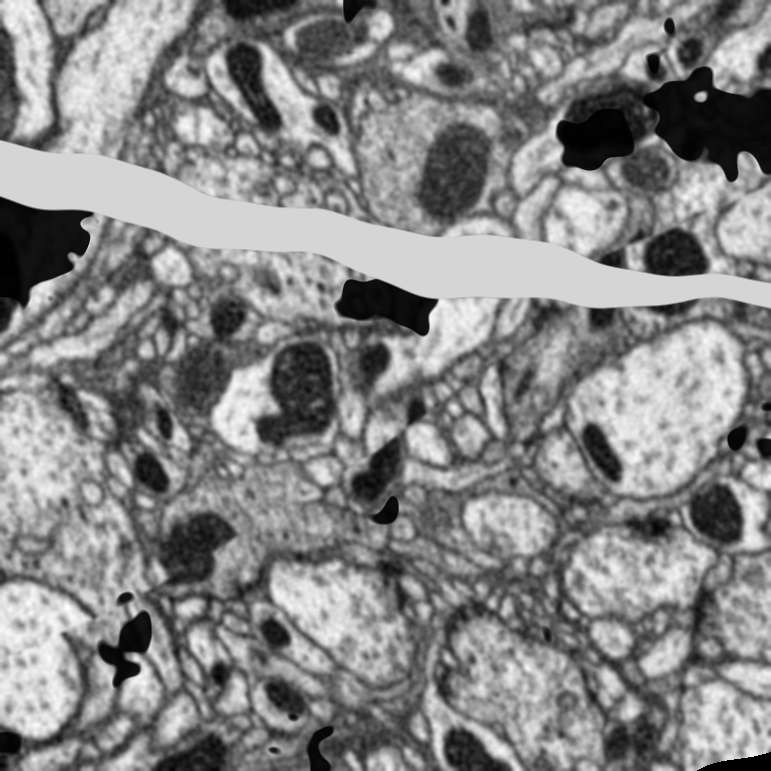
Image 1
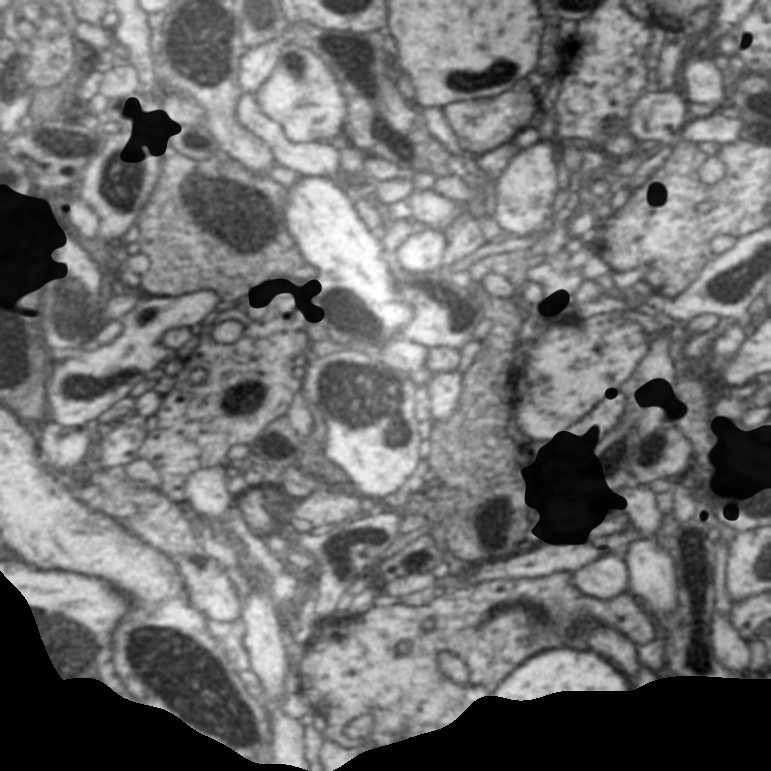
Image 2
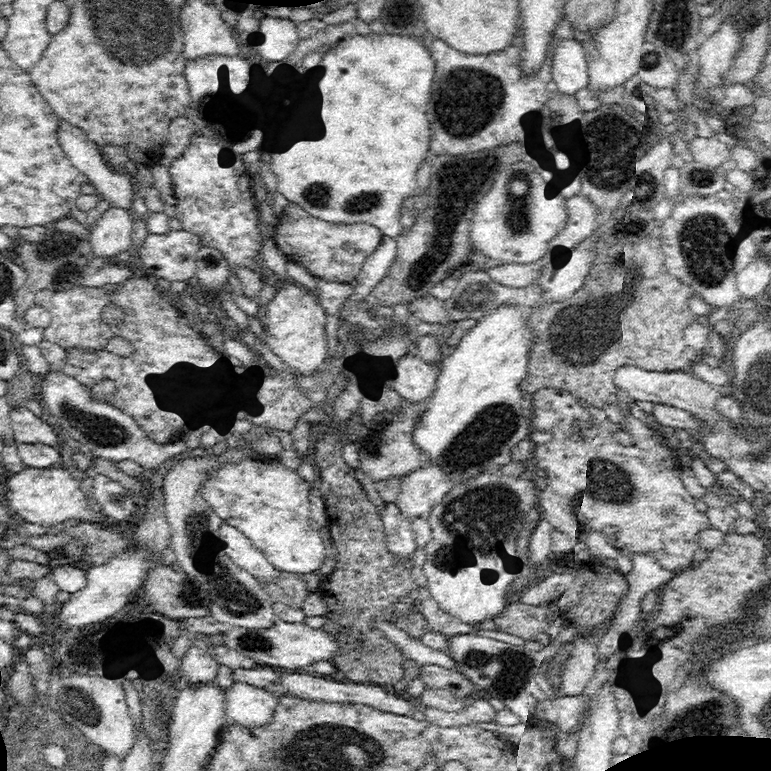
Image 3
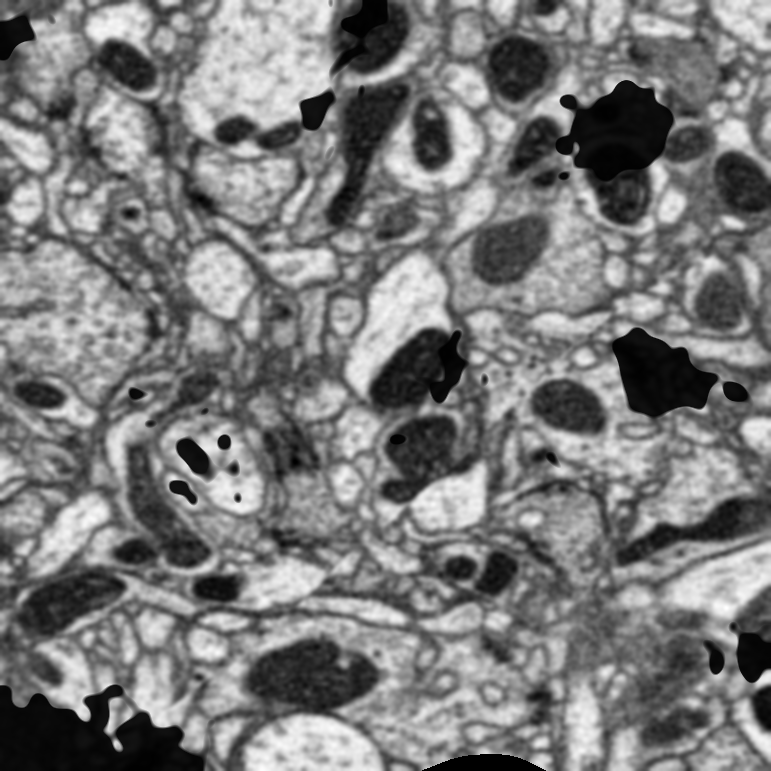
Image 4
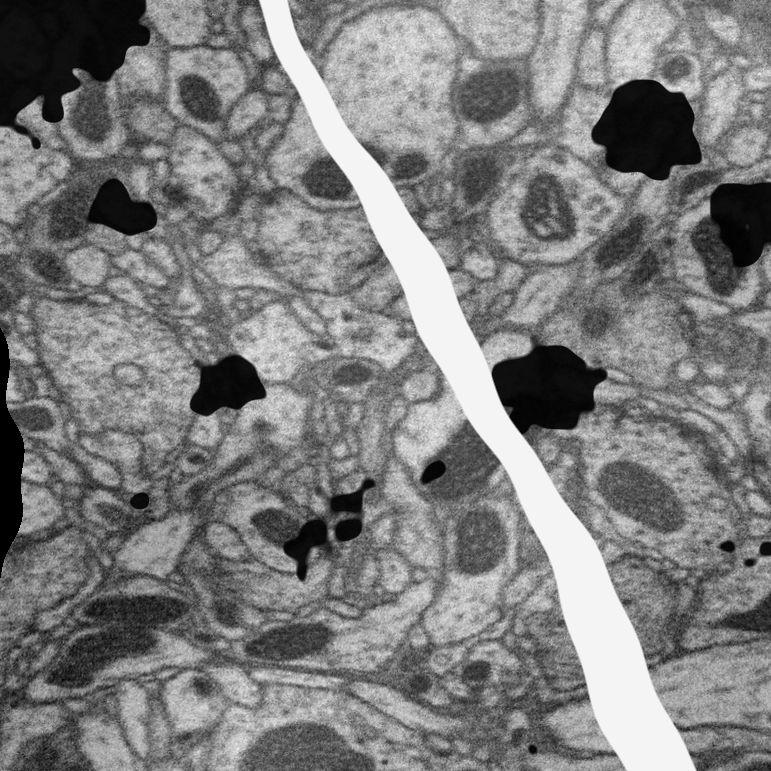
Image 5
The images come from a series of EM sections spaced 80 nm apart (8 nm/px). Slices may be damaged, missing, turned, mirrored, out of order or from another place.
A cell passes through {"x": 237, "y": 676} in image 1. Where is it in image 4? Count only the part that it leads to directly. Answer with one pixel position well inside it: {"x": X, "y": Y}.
{"x": 155, "y": 626}

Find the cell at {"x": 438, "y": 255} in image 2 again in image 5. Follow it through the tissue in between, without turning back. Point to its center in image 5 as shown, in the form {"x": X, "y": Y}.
{"x": 422, "y": 385}

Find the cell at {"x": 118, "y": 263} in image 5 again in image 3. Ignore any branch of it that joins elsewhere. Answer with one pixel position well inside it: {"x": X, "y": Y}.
{"x": 171, "y": 257}

